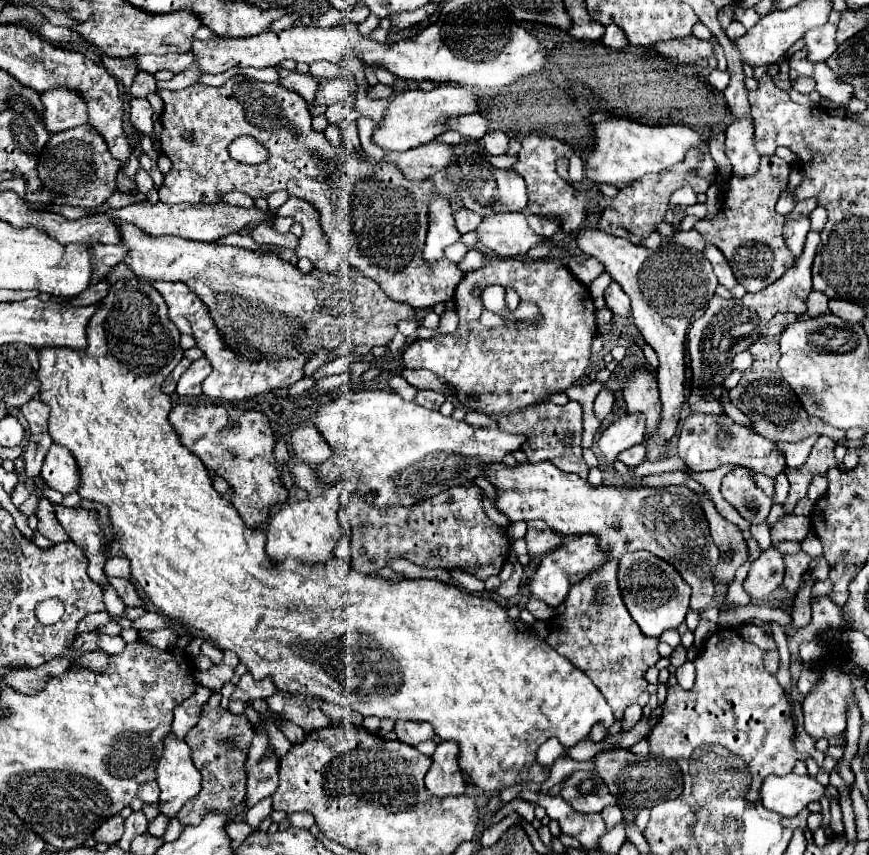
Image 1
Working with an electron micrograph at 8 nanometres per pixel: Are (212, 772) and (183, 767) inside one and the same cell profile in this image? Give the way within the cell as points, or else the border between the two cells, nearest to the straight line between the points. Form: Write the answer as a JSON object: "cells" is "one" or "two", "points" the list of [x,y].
{"cells":"two","points":[[174,817],[181,810],[181,807],[189,802],[189,799],[192,799],[199,793],[202,785],[201,772],[195,767],[191,748],[184,739]]}

